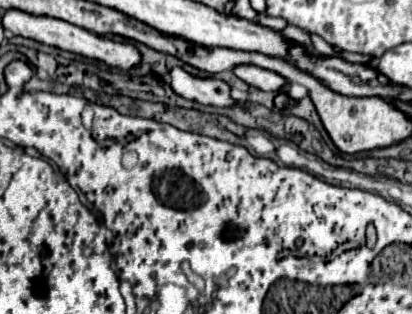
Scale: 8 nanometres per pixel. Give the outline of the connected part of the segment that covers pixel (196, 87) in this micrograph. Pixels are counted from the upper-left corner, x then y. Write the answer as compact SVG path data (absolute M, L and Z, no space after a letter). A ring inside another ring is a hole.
M174 67L170 71L170 87L174 93L178 93L184 99L202 103L202 105L214 105L214 107L226 107L234 105L236 101L230 97L228 83L212 77L194 77L186 73L182 67Z

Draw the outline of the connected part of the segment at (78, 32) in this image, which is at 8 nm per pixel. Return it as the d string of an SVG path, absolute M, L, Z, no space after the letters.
M8 9L2 15L2 27L4 27L4 31L8 29L12 35L22 35L22 37L40 41L44 45L52 45L52 47L58 47L58 49L64 49L64 51L72 51L72 53L90 57L90 59L98 59L98 61L104 61L110 67L120 67L124 71L140 65L140 53L134 45L104 39L104 37L100 37L92 31L86 31L86 29L76 27L72 23L66 23L62 19L54 19L54 17L46 17L46 15L38 17L38 15L30 15L26 11L20 11L20 9Z

